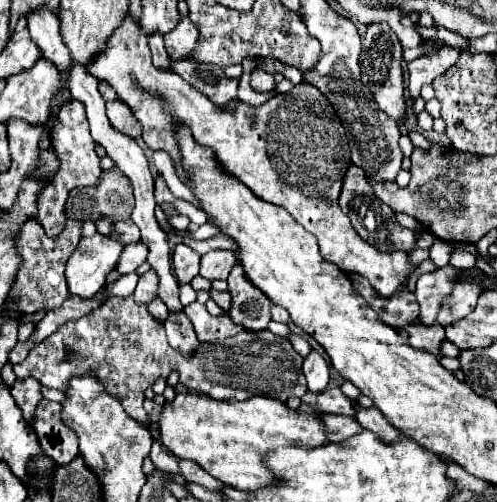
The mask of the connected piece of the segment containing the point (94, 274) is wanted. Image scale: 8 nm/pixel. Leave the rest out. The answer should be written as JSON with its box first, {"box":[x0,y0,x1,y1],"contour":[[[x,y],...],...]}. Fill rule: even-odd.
{"box":[66,231,124,295],"contour":[[[96,231],[92,237],[82,237],[66,263],[70,295],[96,295],[104,287],[106,275],[116,267],[122,249],[124,243],[112,235],[102,235]]]}

